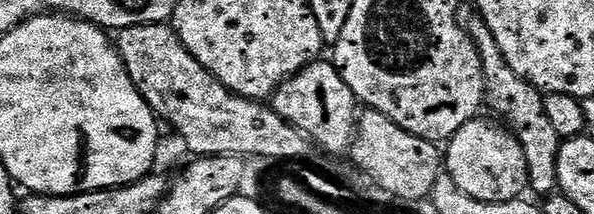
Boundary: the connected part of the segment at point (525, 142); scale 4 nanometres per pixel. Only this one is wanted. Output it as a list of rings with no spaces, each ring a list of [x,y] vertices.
[[[480,17],[465,20],[464,26],[470,40],[476,45],[478,56],[482,62],[484,77],[484,103],[491,107],[504,124],[507,131],[516,137],[516,141],[524,149],[524,161],[528,165],[528,187],[538,197],[553,195],[558,191],[558,154],[563,140],[556,133],[556,128],[544,114],[543,92],[532,86],[508,61],[504,61],[504,53],[500,53],[500,45],[496,45],[496,37],[492,37],[492,29]]]

